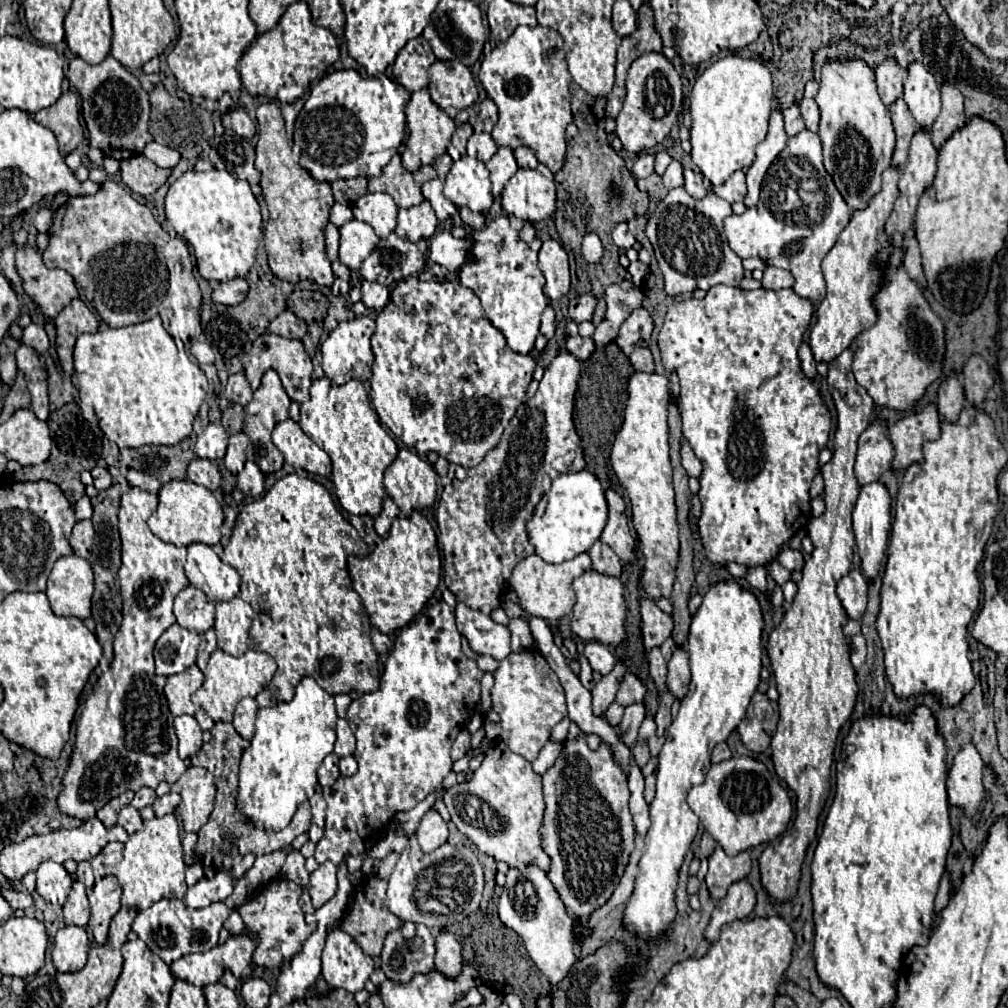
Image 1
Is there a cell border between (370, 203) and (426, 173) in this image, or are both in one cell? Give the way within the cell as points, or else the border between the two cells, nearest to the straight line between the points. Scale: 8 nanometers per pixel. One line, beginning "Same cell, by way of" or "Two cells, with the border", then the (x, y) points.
Two cells, with the border (367, 192), (388, 193), (388, 195), (391, 195), (394, 198), (394, 201), (396, 202), (396, 205), (399, 208)

